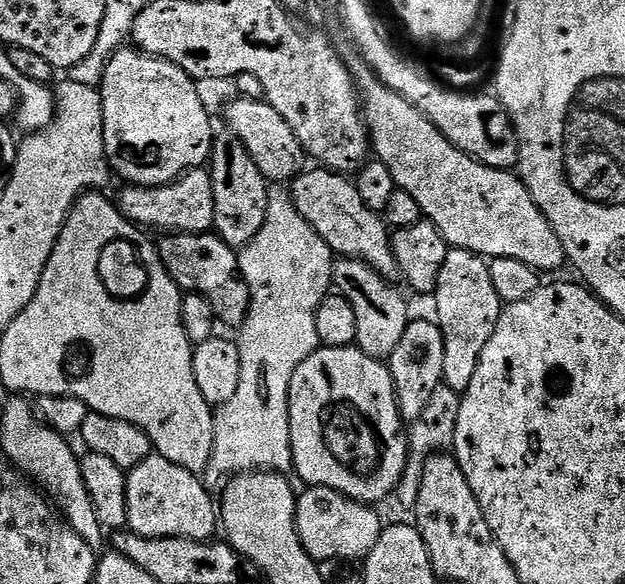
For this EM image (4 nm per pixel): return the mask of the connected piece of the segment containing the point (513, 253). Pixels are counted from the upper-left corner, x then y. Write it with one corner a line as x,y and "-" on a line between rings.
352,60
349,68
361,94
363,120
374,156
389,167
396,186
417,199
424,218
441,231
450,248
473,251
488,259
517,259
543,275
568,264
561,239
557,239
549,219
533,203
533,195
518,175
477,164
453,147
413,103
382,85
362,60

